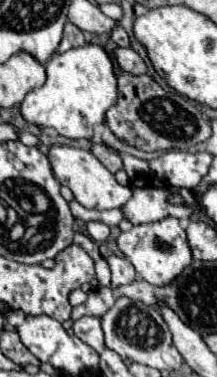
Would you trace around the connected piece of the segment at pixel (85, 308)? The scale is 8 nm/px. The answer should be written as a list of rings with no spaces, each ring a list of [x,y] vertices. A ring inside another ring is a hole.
[[[97,287],[89,293],[87,301],[73,307],[71,311],[71,319],[77,321],[79,317],[91,315],[91,317],[101,317],[107,309],[111,309],[115,303],[115,293],[111,287]]]

